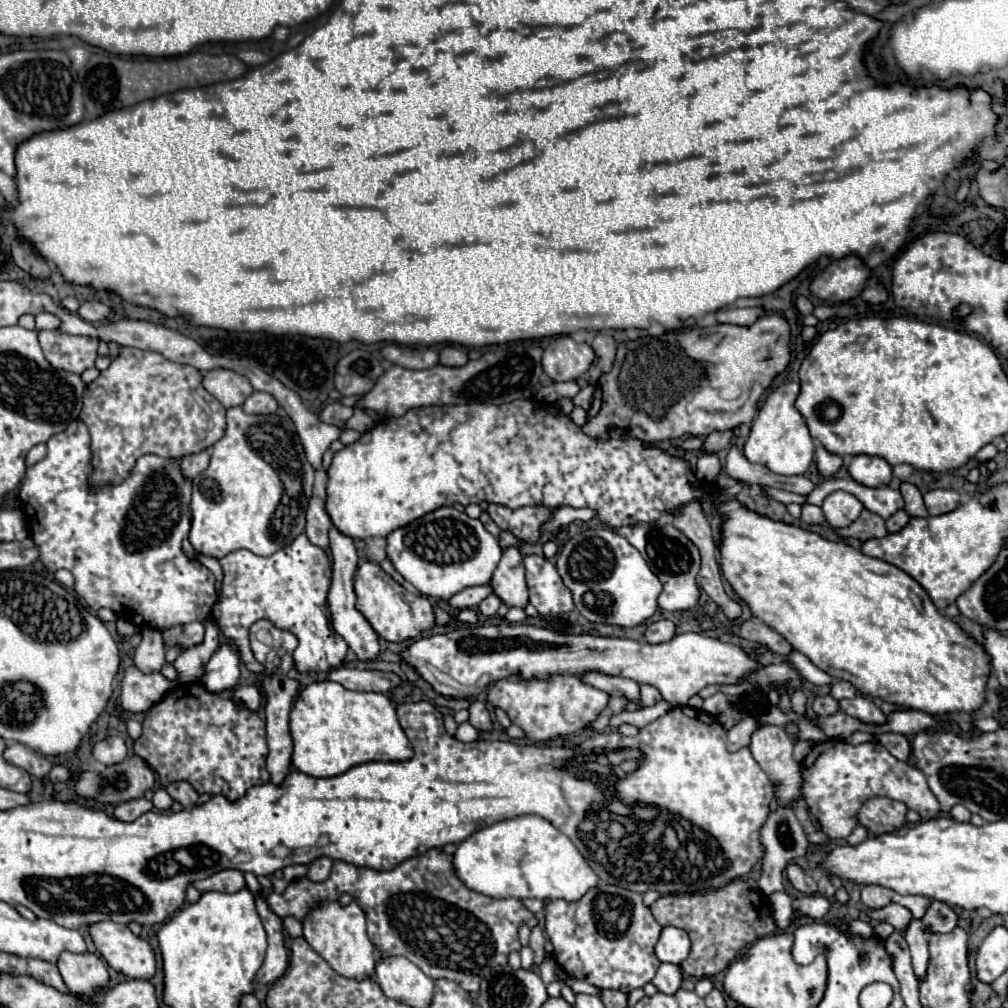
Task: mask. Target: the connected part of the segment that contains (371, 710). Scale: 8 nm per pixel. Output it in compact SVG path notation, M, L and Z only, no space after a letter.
M318 681L304 687L290 711L290 735L294 741L294 767L312 777L336 777L366 761L406 761L412 757L412 747L398 723L396 707L384 693L348 691L334 681Z

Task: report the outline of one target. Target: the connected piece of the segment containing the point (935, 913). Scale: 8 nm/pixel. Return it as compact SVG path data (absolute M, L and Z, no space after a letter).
M932 901L922 921L932 933L950 933L958 923L958 915L946 903Z

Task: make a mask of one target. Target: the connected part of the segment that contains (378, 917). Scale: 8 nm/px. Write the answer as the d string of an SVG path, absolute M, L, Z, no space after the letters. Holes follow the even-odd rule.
M428 849L424 855L406 859L390 871L334 861L326 881L314 883L308 877L300 877L284 893L270 893L266 903L278 917L294 915L302 921L316 903L336 901L342 893L350 893L366 911L368 935L382 955L404 955L430 979L452 979L470 993L478 991L480 979L494 965L508 961L510 951L520 951L518 927L532 917L520 899L494 899L462 885L454 873L454 857L442 849ZM426 879L442 879L442 885L430 885Z

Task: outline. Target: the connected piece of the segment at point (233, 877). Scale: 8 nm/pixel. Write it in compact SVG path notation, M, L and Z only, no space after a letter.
M224 869L214 873L208 879L200 879L192 883L198 891L224 891L224 893L236 893L240 891L244 883L244 875L238 869Z

